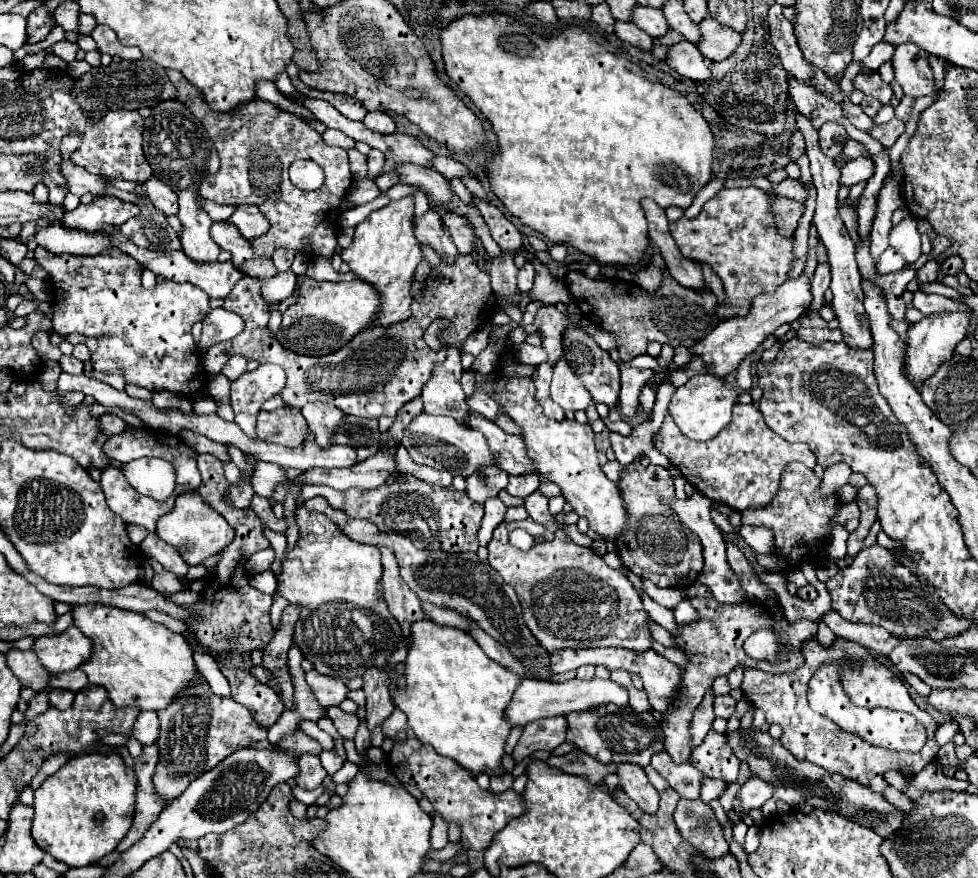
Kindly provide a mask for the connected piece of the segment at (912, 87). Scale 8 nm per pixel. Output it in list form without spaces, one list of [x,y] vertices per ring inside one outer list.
[[[902,44],[892,56],[892,66],[898,84],[910,98],[932,96],[936,92],[932,68],[928,64],[928,54],[916,44]]]

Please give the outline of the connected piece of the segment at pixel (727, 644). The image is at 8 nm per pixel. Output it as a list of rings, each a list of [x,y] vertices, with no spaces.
[[[692,584],[688,590],[690,602],[694,604],[694,608],[698,610],[698,620],[688,624],[688,626],[678,626],[678,638],[676,638],[676,646],[686,650],[690,656],[690,664],[684,668],[684,676],[682,676],[682,688],[678,692],[680,702],[676,704],[676,708],[670,712],[670,716],[664,716],[664,736],[666,736],[666,752],[672,756],[674,762],[686,762],[690,758],[690,730],[688,724],[692,720],[692,712],[694,708],[702,702],[702,696],[710,690],[714,678],[718,676],[726,676],[730,674],[734,668],[738,666],[746,666],[746,668],[760,668],[764,672],[770,674],[790,673],[801,667],[804,658],[786,658],[778,664],[770,664],[765,660],[752,660],[742,644],[744,640],[758,628],[762,626],[772,626],[778,624],[784,630],[788,630],[788,634],[784,636],[784,640],[788,640],[794,651],[800,649],[802,643],[817,634],[817,624],[811,620],[796,620],[796,622],[788,622],[786,618],[780,618],[780,622],[776,618],[772,618],[768,612],[762,610],[762,606],[746,600],[740,604],[720,604],[714,600],[712,592],[702,586],[702,584]]]

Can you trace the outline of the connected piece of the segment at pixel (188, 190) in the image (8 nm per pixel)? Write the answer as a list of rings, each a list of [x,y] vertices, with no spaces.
[[[166,100],[152,108],[152,114],[144,120],[144,156],[150,162],[154,174],[170,184],[174,192],[180,198],[180,210],[178,218],[182,222],[182,250],[190,260],[210,264],[218,260],[220,246],[210,238],[210,216],[200,208],[200,196],[198,188],[202,184],[202,178],[208,178],[218,172],[220,158],[216,154],[214,142],[204,132],[202,124],[198,124],[196,116],[188,112],[188,108],[178,100]]]

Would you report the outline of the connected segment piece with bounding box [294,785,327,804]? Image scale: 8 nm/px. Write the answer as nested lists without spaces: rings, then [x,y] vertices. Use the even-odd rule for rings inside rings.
[[[323,785],[318,786],[316,790],[312,790],[312,792],[308,792],[308,790],[302,790],[302,788],[294,788],[294,796],[300,800],[300,802],[304,802],[304,804],[314,804],[316,802],[316,798],[322,794],[322,792],[327,792],[327,788]]]

